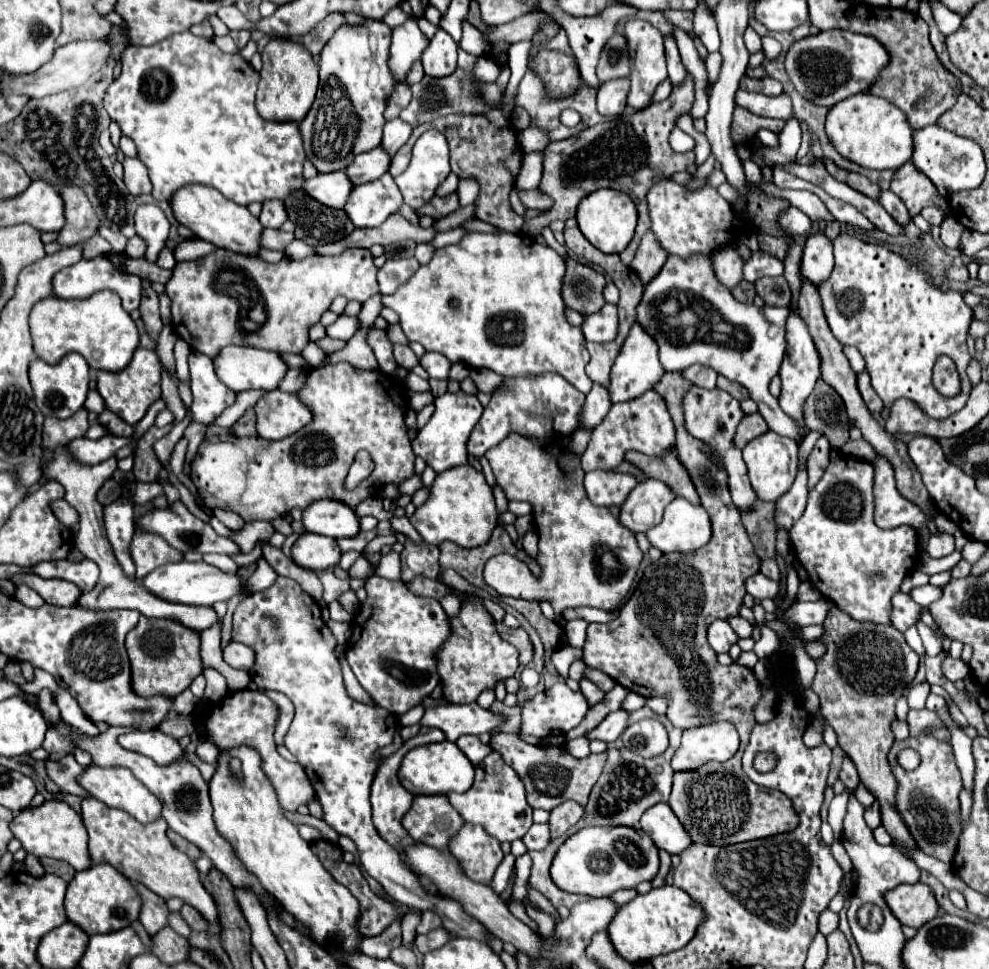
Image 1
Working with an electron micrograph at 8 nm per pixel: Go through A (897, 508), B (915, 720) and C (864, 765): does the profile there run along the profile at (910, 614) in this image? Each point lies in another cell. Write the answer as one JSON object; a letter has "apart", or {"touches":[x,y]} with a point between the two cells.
{"A":"apart","B":"apart","C":{"touches":[897,629]}}

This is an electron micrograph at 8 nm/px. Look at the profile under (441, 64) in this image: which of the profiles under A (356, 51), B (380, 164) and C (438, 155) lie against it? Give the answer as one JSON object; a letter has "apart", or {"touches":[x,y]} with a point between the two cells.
{"A":"apart","B":"apart","C":"apart"}

